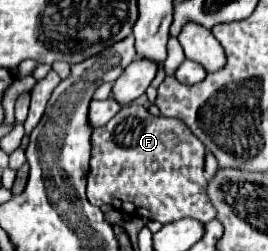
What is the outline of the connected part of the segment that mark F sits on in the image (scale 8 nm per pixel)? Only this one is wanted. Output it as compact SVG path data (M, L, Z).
M131 103L91 135L87 199L95 207L111 205L131 217L159 223L171 223L185 217L207 223L215 217L215 209L203 195L203 187L207 185L203 161L203 143L181 119L149 119L145 107Z

